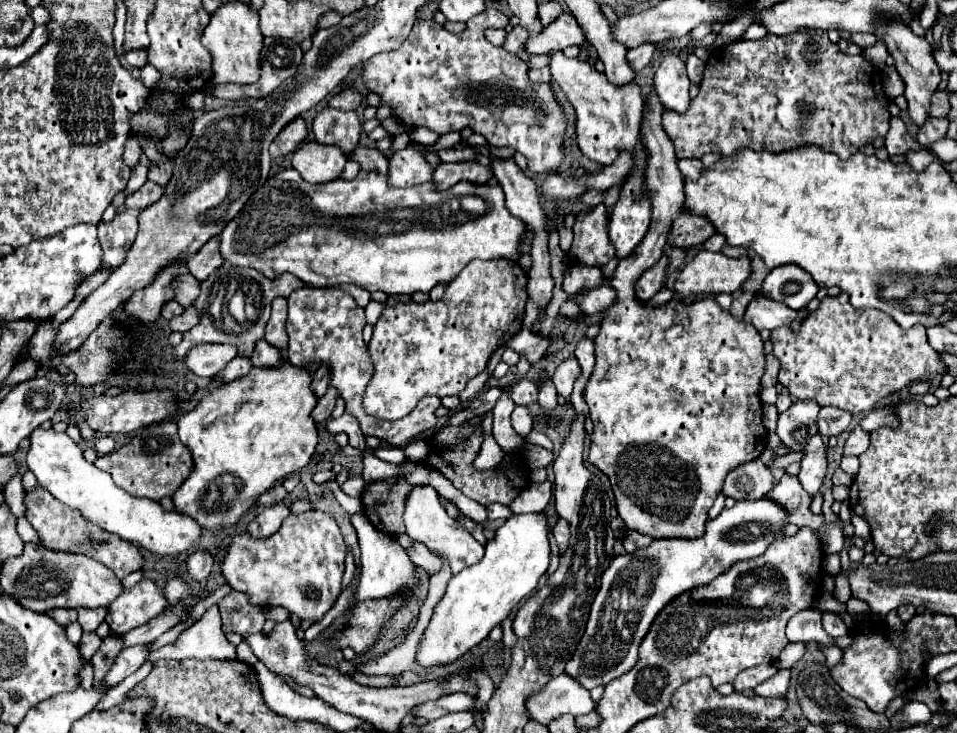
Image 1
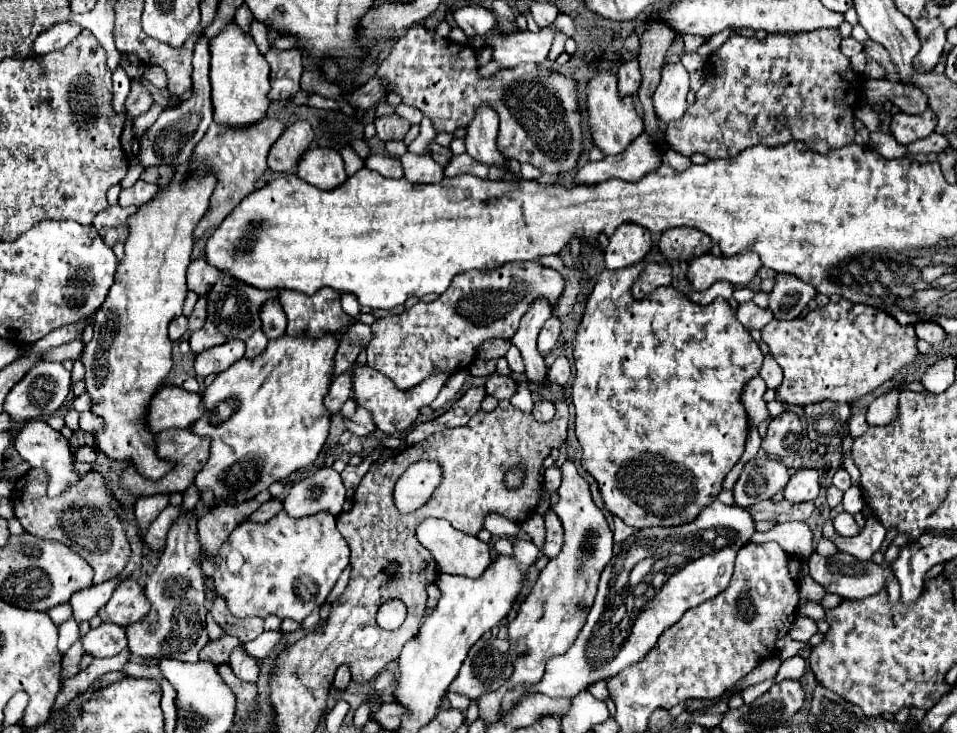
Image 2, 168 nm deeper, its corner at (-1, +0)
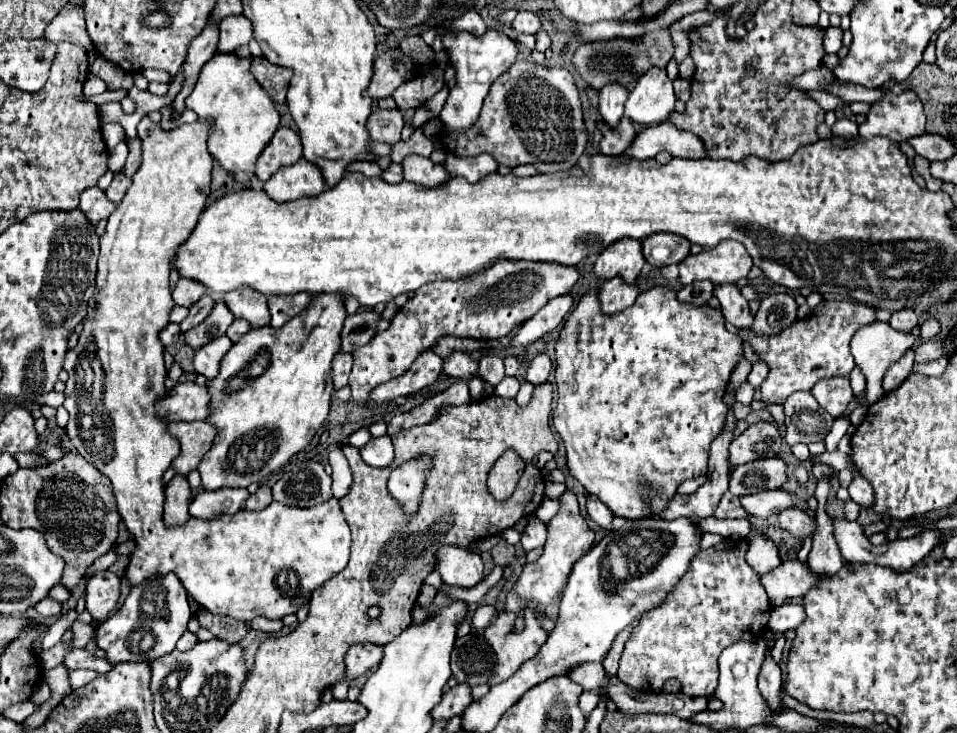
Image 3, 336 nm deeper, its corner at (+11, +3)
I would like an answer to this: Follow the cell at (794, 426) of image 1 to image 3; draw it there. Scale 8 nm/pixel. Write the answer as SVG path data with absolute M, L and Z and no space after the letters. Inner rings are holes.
M757 421L747 431L743 431L737 439L731 441L729 447L729 463L731 467L765 459L777 457L781 449L781 431L771 421Z

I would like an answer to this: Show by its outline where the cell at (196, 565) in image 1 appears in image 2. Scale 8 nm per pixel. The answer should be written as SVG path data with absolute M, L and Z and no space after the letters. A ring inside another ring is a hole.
M265 490L257 494L257 498L251 498L241 506L215 506L213 510L209 510L203 518L199 518L199 538L203 550L217 552L221 544L229 538L233 528L247 520L269 498L271 494Z

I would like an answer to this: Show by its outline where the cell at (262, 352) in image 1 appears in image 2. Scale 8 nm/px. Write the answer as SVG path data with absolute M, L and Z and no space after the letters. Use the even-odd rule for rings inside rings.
M257 330L257 332L253 332L249 338L247 338L247 350L245 350L245 358L255 358L255 356L259 356L265 348L267 348L267 338L265 338L265 334L261 332L261 330Z

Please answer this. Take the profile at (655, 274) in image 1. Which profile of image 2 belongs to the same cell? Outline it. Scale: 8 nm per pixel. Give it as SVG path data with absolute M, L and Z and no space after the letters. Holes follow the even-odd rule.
M651 262L639 274L635 286L631 286L631 294L633 294L635 300L643 300L655 288L669 286L669 284L671 284L671 266L669 266L669 262L665 262L665 264Z

